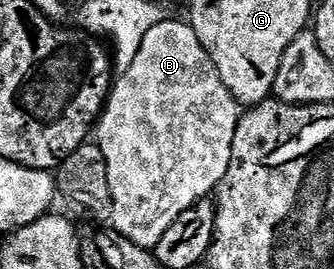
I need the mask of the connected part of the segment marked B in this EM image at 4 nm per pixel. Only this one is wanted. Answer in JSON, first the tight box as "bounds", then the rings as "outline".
{"bounds":[95,20,242,250],"outline":[[[162,20],[159,24],[155,24],[155,28],[151,28],[151,32],[147,32],[147,36],[143,36],[143,44],[139,44],[139,52],[135,56],[135,60],[131,60],[131,64],[124,67],[120,71],[119,77],[114,81],[113,89],[109,92],[109,101],[105,103],[105,108],[95,126],[96,145],[100,146],[103,156],[107,160],[109,187],[113,197],[111,225],[114,227],[112,226],[112,229],[120,237],[131,240],[137,246],[142,246],[145,250],[153,250],[159,244],[159,240],[162,240],[164,233],[185,212],[201,199],[208,199],[216,191],[217,185],[223,180],[223,176],[231,164],[231,144],[235,144],[235,128],[239,124],[242,113],[242,107],[231,96],[227,84],[223,84],[207,48],[203,48],[199,36],[195,36],[193,27],[189,25],[188,21]]]}

